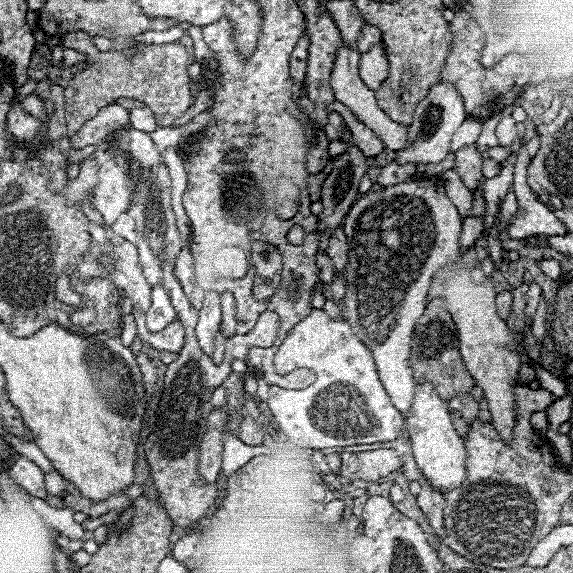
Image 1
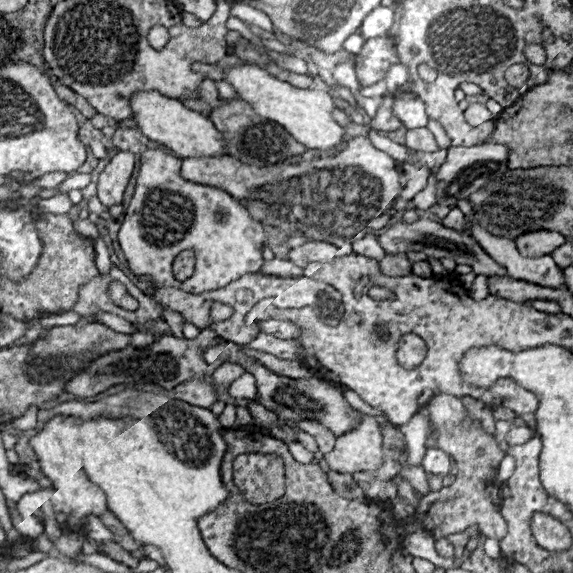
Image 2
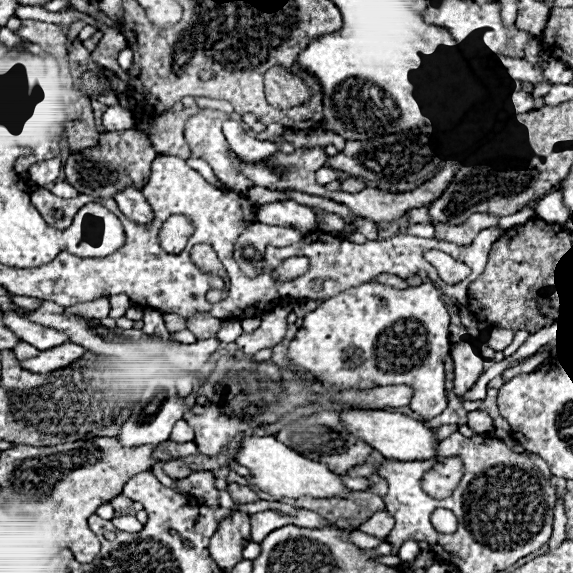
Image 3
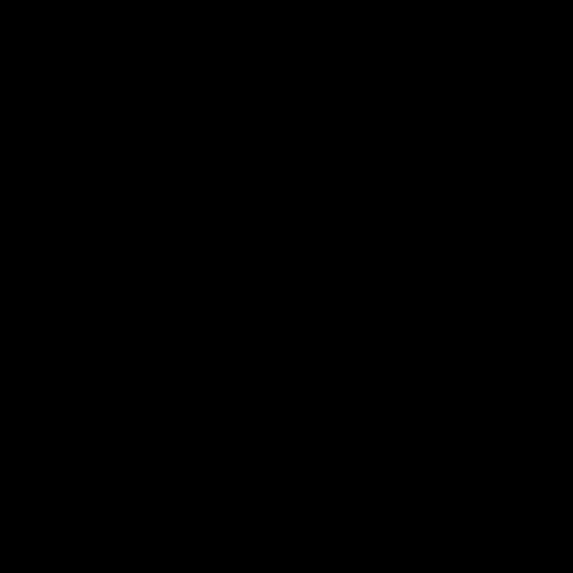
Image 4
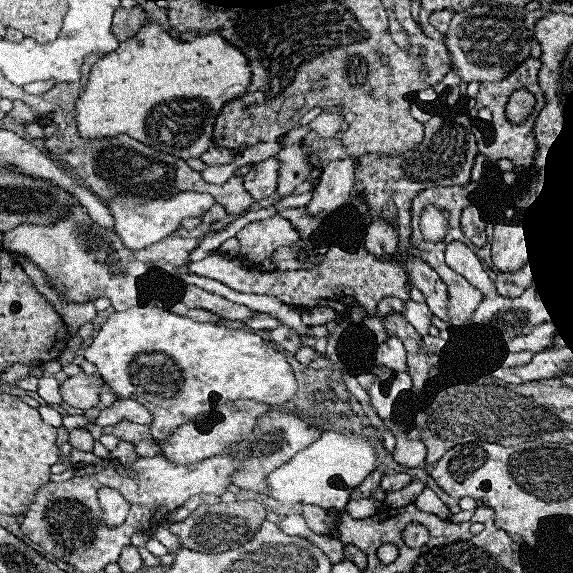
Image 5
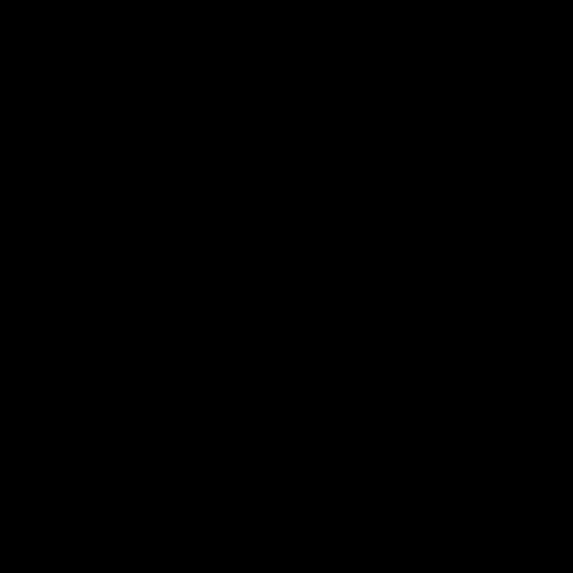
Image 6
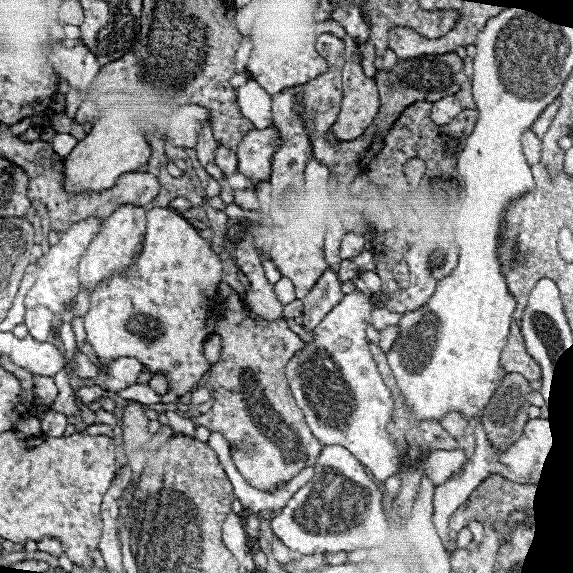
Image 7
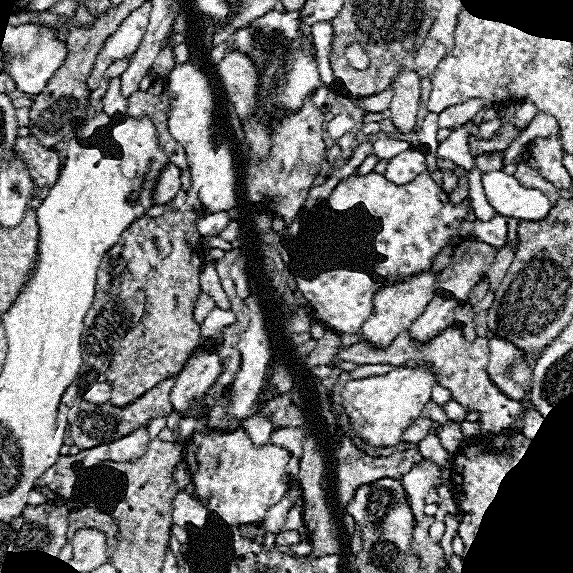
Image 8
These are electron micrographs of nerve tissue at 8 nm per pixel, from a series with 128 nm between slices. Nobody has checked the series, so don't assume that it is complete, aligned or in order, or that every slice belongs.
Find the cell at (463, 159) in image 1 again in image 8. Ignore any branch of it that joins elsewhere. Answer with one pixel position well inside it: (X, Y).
(421, 427)

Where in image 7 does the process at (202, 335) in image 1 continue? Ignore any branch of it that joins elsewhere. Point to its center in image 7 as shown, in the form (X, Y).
(296, 250)

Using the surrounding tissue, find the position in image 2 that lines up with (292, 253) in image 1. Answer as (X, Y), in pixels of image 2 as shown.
(333, 276)

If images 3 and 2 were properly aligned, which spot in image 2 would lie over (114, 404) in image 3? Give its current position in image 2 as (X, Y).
(491, 192)

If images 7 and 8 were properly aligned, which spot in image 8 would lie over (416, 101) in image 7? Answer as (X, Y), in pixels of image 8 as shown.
(128, 398)

